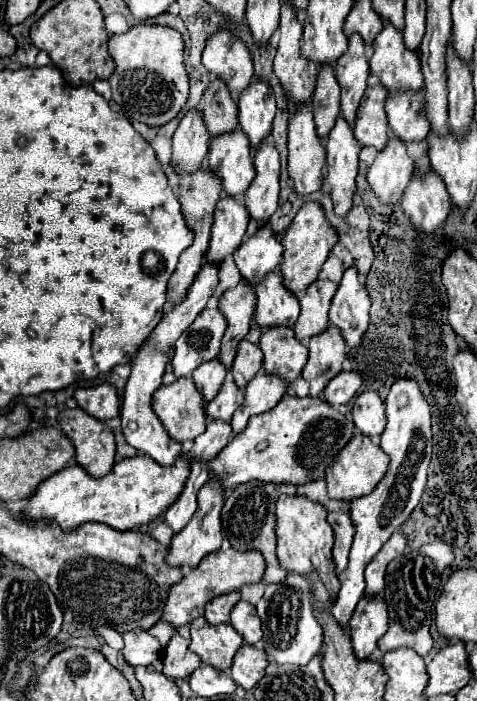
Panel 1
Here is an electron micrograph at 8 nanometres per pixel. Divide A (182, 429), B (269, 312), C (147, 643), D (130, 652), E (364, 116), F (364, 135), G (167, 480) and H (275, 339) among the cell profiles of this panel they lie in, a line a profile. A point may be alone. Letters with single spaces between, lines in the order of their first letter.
A
B
C D
E F
G
H

